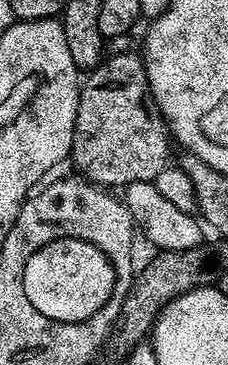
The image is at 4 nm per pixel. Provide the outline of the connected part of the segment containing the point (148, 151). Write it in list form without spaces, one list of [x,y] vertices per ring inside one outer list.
[[[120,52],[96,65],[83,77],[80,101],[76,107],[76,121],[71,124],[72,142],[70,164],[89,183],[107,190],[120,190],[129,184],[147,184],[159,181],[159,175],[168,167],[168,155],[174,149],[174,141],[168,124],[158,110],[148,85],[148,75],[143,55]]]

